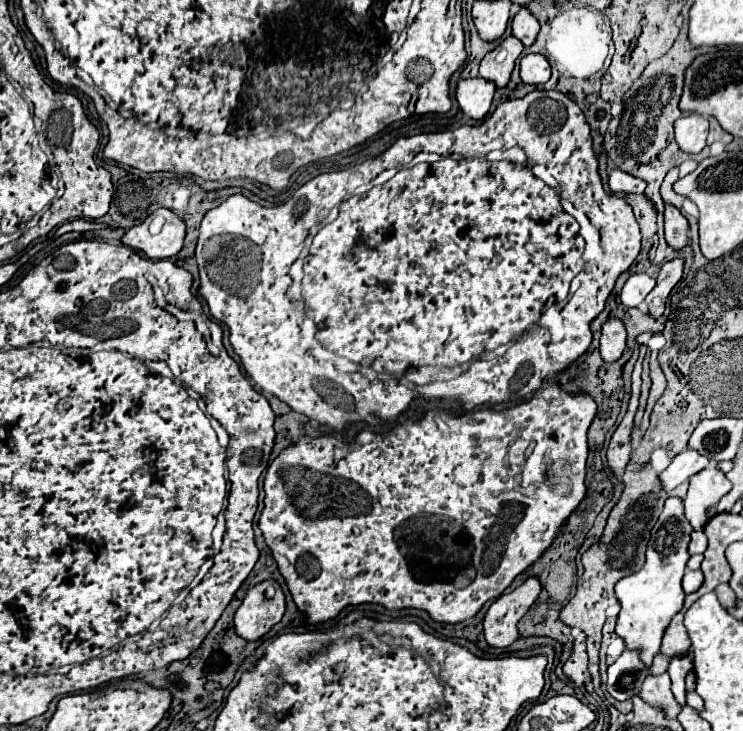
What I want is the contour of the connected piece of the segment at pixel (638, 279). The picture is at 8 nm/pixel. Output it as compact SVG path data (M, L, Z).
M633 274L629 276L629 280L621 290L621 302L629 308L639 306L653 288L655 288L655 278L651 278L649 274Z

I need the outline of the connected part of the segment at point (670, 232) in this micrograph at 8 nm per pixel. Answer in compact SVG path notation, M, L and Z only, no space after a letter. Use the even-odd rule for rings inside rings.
M665 204L665 238L671 248L687 246L687 218L671 204Z

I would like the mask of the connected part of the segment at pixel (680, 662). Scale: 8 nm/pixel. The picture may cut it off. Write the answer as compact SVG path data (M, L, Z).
M673 656L669 662L669 668L667 668L671 682L673 682L671 690L679 704L685 704L685 676L689 670L693 670L691 656Z

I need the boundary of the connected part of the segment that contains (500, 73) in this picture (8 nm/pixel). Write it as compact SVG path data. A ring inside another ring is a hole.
M509 36L507 40L501 42L501 46L497 46L481 60L479 76L493 82L497 88L505 88L511 80L511 72L521 52L523 52L523 44L515 36Z

